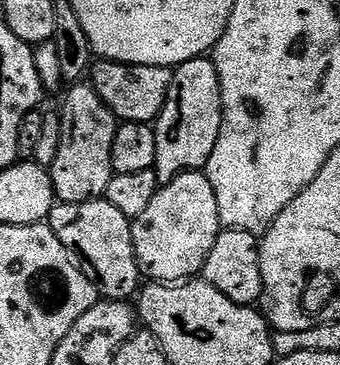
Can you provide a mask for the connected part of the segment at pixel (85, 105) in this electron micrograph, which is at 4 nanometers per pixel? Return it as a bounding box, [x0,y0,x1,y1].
[50,82,117,204]

